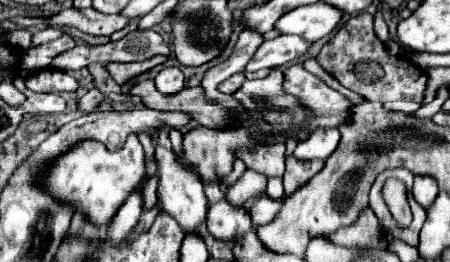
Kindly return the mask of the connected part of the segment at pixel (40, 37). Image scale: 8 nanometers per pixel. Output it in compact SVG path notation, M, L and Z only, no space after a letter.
M46 27L38 32L36 32L32 37L31 47L36 47L38 45L49 43L64 34L63 31L56 29L54 27Z

